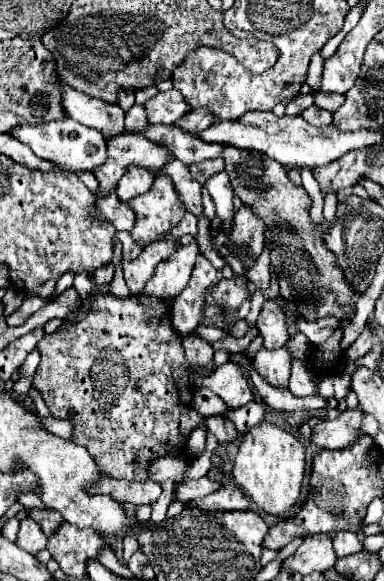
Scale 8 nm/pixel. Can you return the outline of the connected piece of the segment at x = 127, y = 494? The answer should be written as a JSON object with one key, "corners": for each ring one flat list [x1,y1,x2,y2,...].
{"corners":[[105,477,99,485,91,487,91,491,99,493,113,493,119,501,123,503,133,503,133,505,151,505,155,499,161,495,161,487,155,481,119,481]]}

